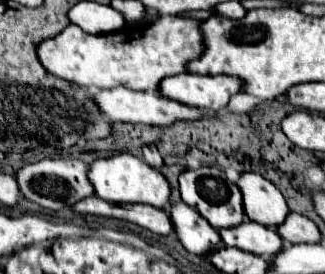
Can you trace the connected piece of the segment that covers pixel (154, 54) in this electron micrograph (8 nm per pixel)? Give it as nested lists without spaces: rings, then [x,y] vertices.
[[[163,16],[137,30],[97,36],[69,24],[63,32],[59,32],[59,36],[43,40],[37,48],[37,56],[47,72],[81,88],[125,86],[131,90],[153,92],[165,76],[185,72],[185,64],[203,52],[203,38],[199,34],[199,20],[183,20],[179,16]]]

